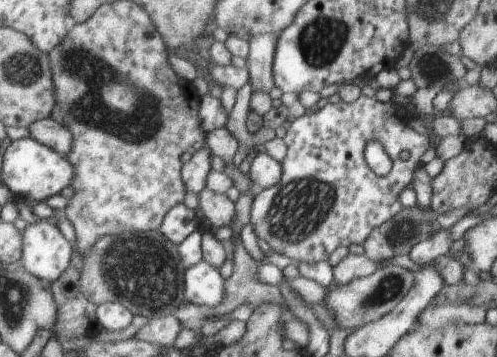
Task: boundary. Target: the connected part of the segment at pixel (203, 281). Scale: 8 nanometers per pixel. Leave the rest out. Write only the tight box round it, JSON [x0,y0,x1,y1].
[184,260,226,308]

